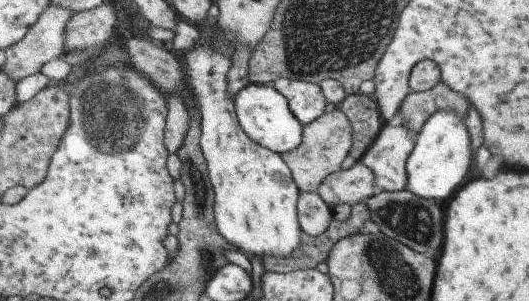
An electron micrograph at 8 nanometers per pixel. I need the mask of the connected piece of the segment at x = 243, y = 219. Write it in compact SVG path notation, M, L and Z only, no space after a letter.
M212 42L200 43L186 52L183 67L195 103L200 104L201 146L217 195L215 225L218 231L235 249L260 256L266 263L270 257L292 256L304 235L297 210L302 191L285 158L250 139L241 126L236 97L229 90L233 58L219 52Z

